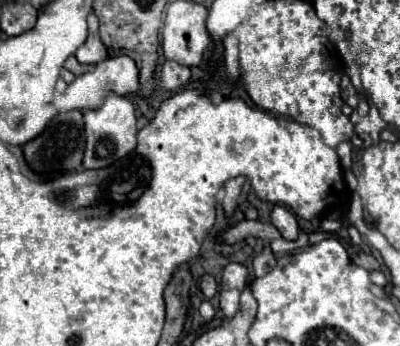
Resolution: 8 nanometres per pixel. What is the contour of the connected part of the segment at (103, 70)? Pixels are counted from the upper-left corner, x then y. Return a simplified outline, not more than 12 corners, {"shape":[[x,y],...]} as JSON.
{"shape":[[128,56],[106,58],[54,98],[60,112],[98,108],[140,88]]}

